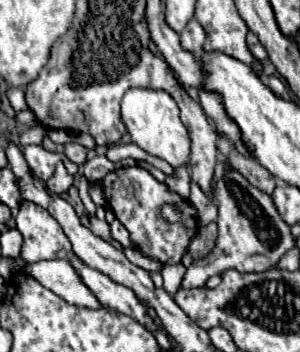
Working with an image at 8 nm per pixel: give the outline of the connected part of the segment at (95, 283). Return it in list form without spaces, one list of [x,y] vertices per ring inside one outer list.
[[[74,254],[70,256],[68,262],[78,272],[84,286],[88,286],[88,290],[98,298],[98,302],[102,306],[116,310],[116,312],[122,312],[126,316],[132,316],[140,324],[144,324],[146,328],[156,330],[156,326],[152,324],[152,320],[146,314],[146,308],[140,304],[140,300],[136,298],[136,294],[132,290],[112,282],[112,278],[108,278],[100,270],[92,270],[90,266],[84,266],[84,262],[80,262],[80,258],[76,258]]]

